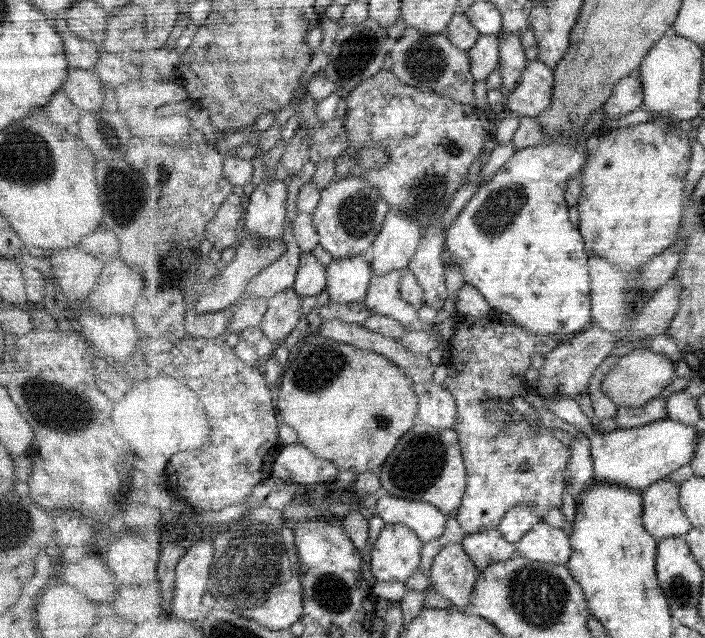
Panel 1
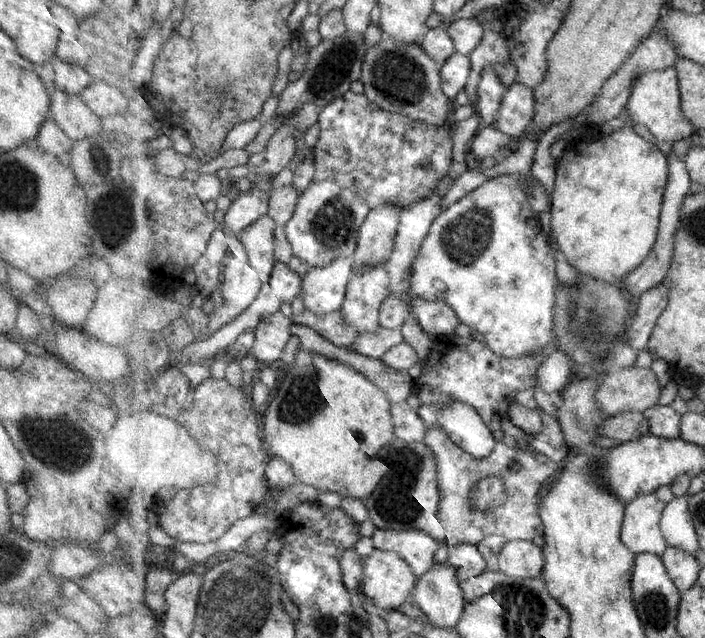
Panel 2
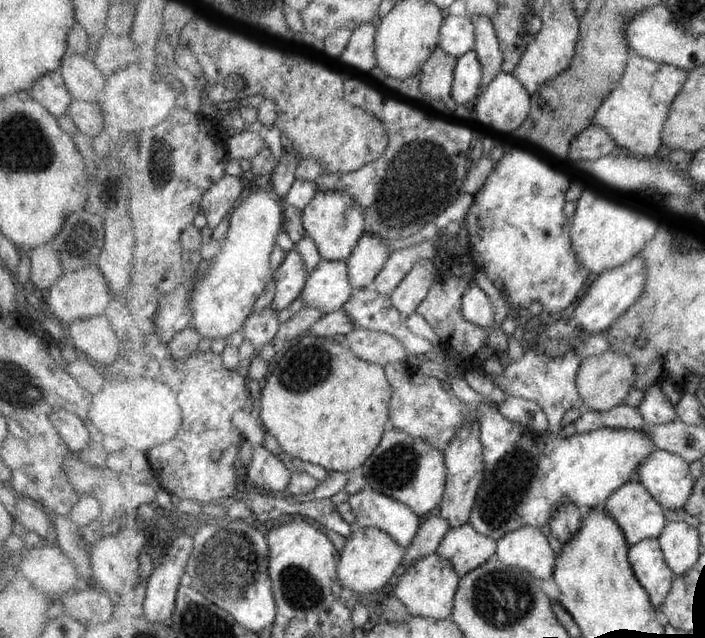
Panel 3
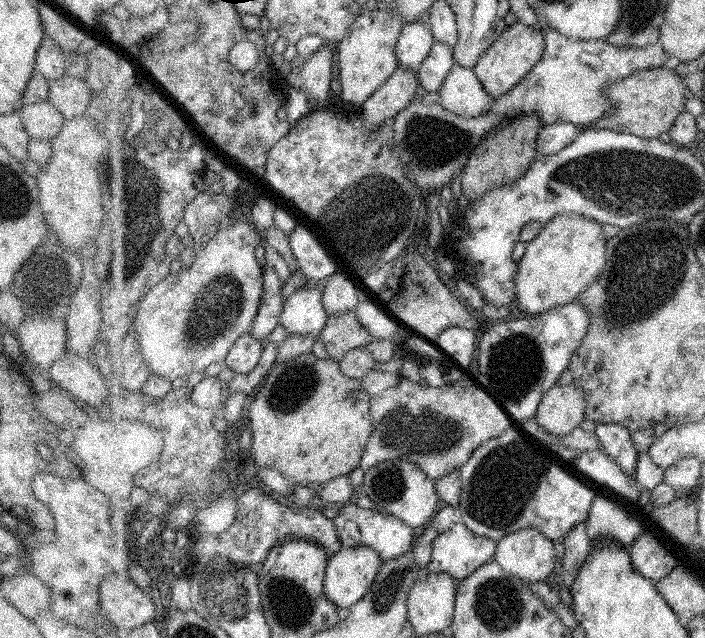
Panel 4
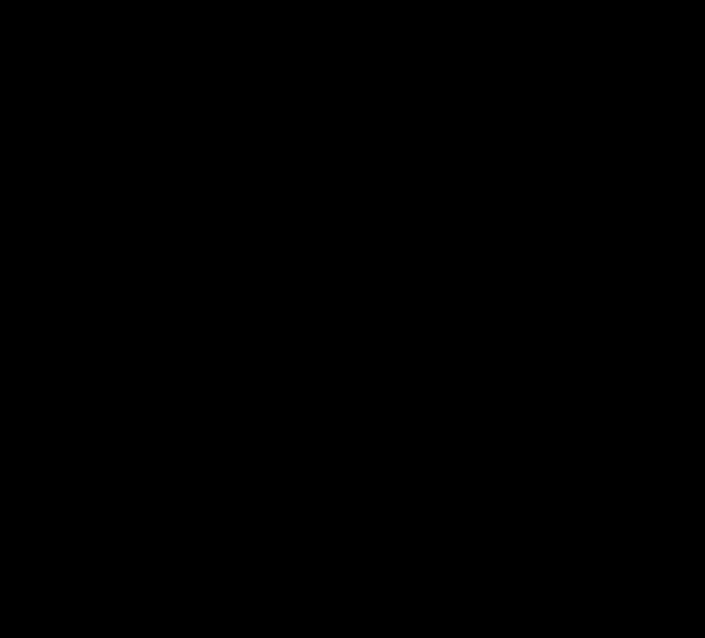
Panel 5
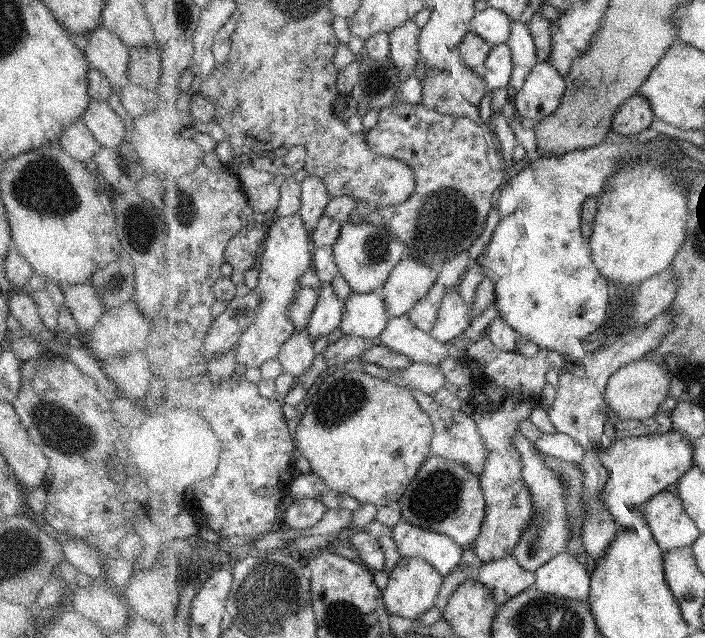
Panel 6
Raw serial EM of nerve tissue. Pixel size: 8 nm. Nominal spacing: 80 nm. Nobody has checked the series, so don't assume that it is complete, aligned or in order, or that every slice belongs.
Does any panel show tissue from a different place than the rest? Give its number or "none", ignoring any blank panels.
none

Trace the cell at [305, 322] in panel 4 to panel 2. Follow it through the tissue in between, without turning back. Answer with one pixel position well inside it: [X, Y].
[324, 288]

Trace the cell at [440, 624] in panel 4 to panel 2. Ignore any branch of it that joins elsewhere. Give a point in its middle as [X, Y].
[438, 592]

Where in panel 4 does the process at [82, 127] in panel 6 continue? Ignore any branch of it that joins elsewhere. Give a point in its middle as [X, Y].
[6, 129]

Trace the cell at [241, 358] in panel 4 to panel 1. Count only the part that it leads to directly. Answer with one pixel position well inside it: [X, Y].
[284, 314]

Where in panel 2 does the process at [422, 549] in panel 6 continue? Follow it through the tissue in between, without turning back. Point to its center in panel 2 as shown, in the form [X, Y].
[419, 548]

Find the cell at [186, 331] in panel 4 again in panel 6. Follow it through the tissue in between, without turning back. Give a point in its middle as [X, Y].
[288, 254]

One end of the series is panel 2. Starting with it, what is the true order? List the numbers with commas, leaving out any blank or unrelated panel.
2, 1, 6, 3, 4

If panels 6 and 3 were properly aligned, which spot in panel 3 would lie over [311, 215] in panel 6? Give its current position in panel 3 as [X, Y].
[284, 170]

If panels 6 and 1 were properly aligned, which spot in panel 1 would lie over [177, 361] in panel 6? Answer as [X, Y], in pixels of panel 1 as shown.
[158, 334]

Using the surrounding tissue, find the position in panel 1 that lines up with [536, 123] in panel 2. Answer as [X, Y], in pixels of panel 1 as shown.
[562, 104]

